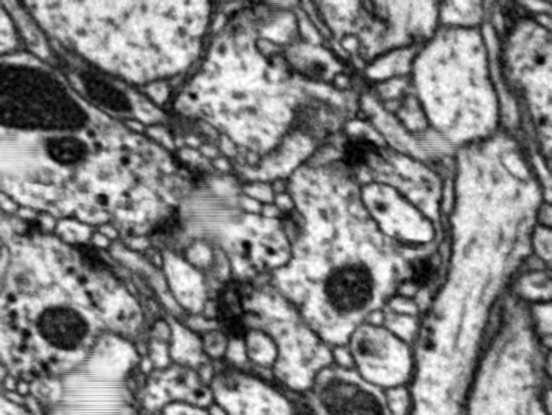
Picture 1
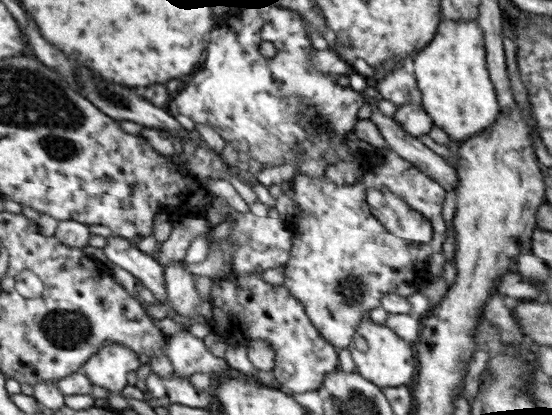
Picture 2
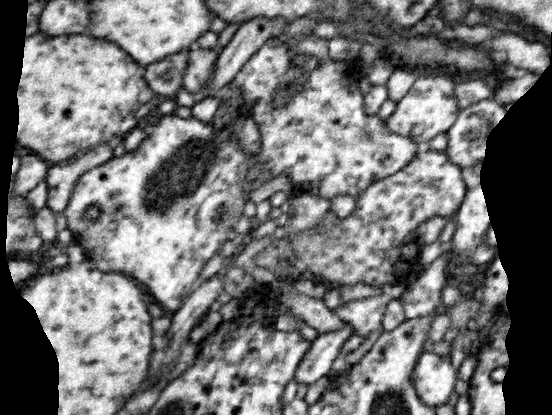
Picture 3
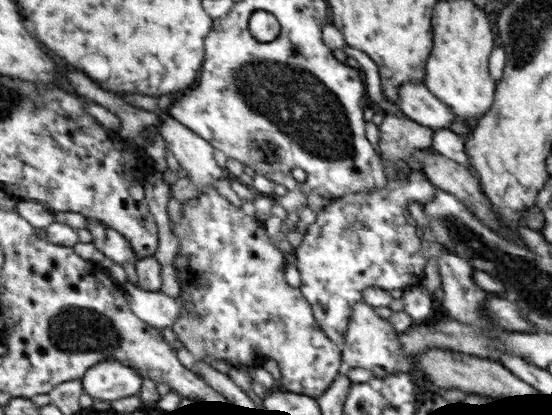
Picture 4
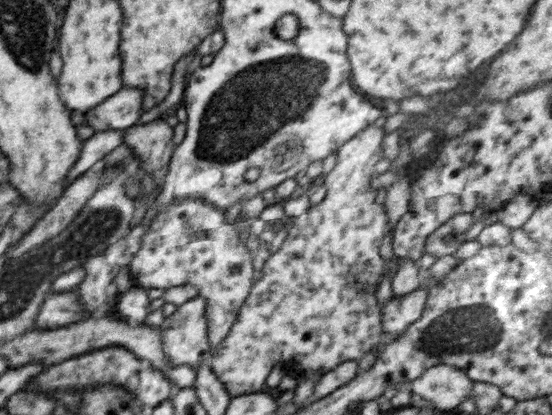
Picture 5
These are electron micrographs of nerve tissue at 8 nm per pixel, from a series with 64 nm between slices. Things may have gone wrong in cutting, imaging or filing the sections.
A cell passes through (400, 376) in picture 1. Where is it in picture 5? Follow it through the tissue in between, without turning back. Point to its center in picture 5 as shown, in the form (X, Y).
(184, 337)

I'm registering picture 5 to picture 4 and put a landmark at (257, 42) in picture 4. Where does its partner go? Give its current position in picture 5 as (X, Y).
(294, 42)

